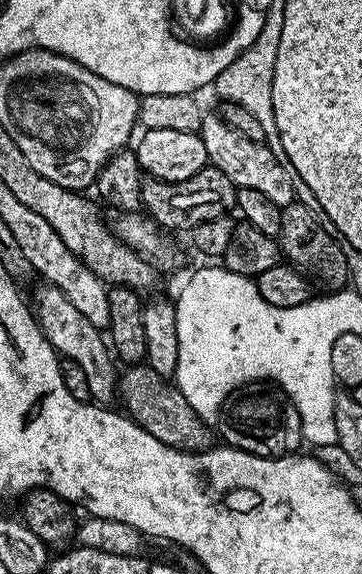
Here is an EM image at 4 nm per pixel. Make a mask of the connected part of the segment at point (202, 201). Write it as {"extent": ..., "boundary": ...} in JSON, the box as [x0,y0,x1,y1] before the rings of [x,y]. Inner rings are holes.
{"extent":[142,165,238,232],"boundary":[[[209,165],[200,169],[200,173],[188,177],[188,181],[169,183],[163,179],[149,177],[142,180],[142,207],[148,212],[149,218],[167,232],[178,231],[181,227],[189,229],[212,217],[233,212],[237,201],[238,192],[234,183],[228,181],[228,177],[220,173],[220,169]]]}

